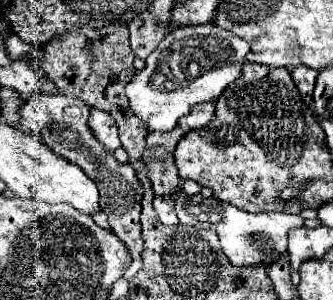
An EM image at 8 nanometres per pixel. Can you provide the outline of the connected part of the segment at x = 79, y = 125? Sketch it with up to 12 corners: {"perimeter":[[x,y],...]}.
{"perimeter":[[40,94],[24,130],[80,166],[114,234],[142,254],[142,184],[94,138],[78,98]]}

